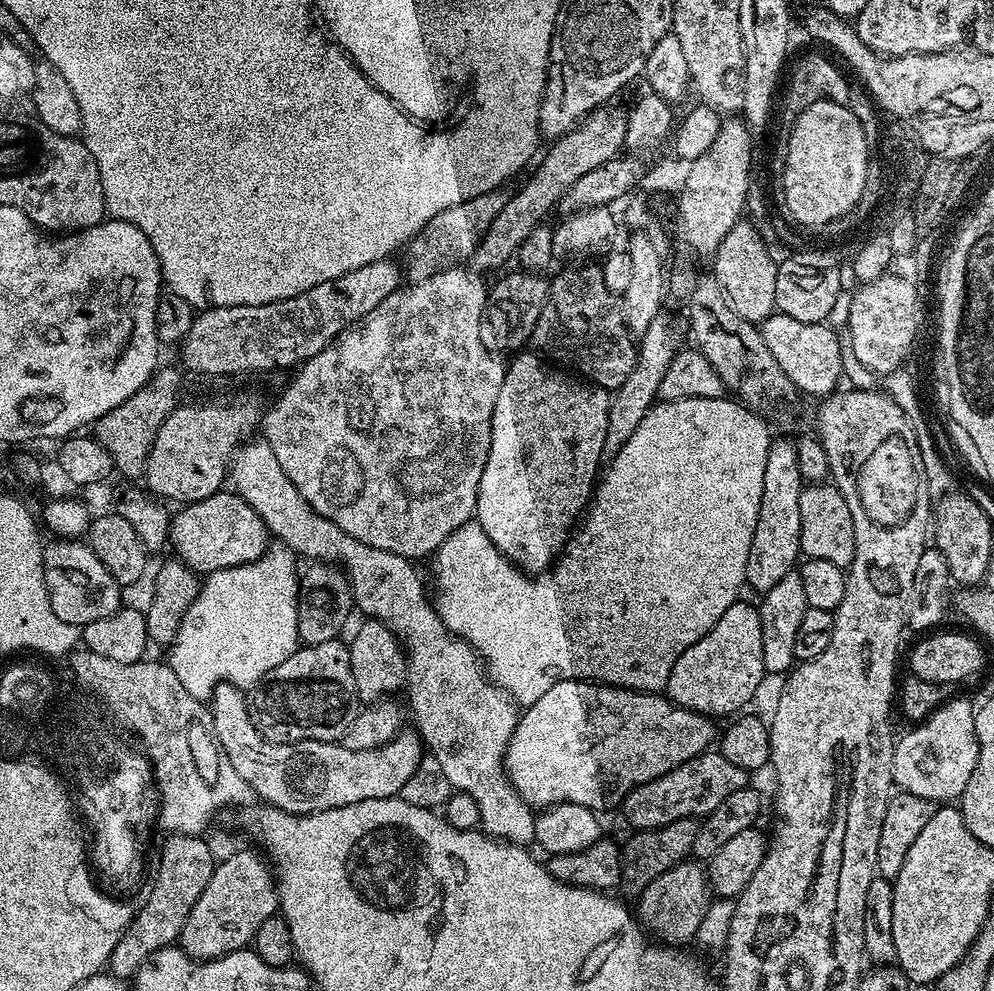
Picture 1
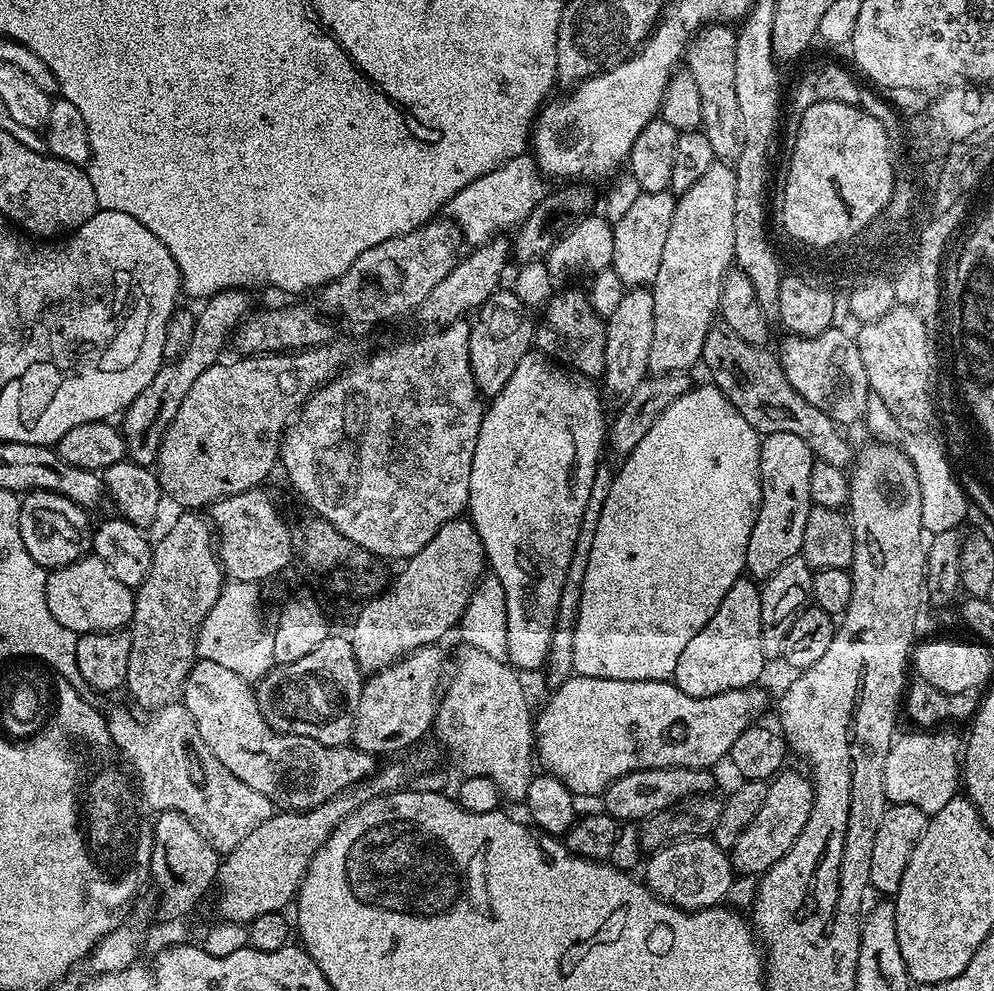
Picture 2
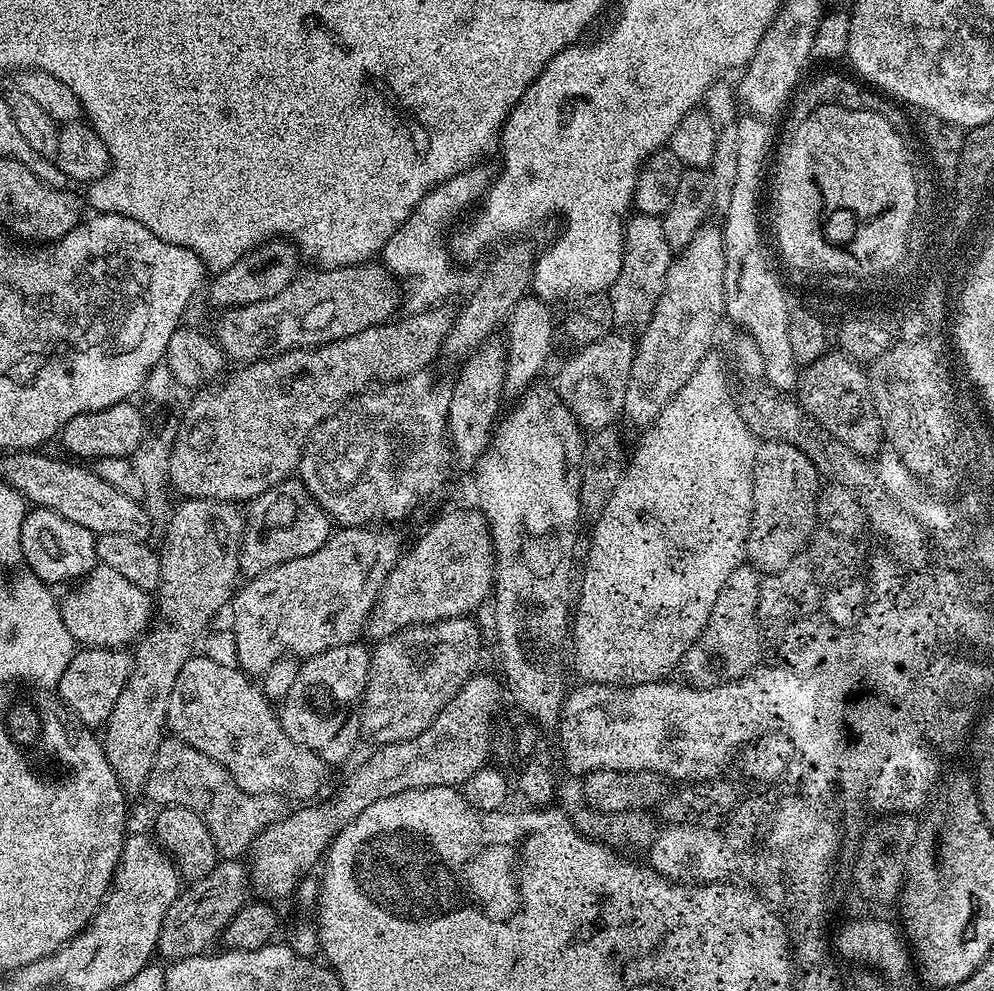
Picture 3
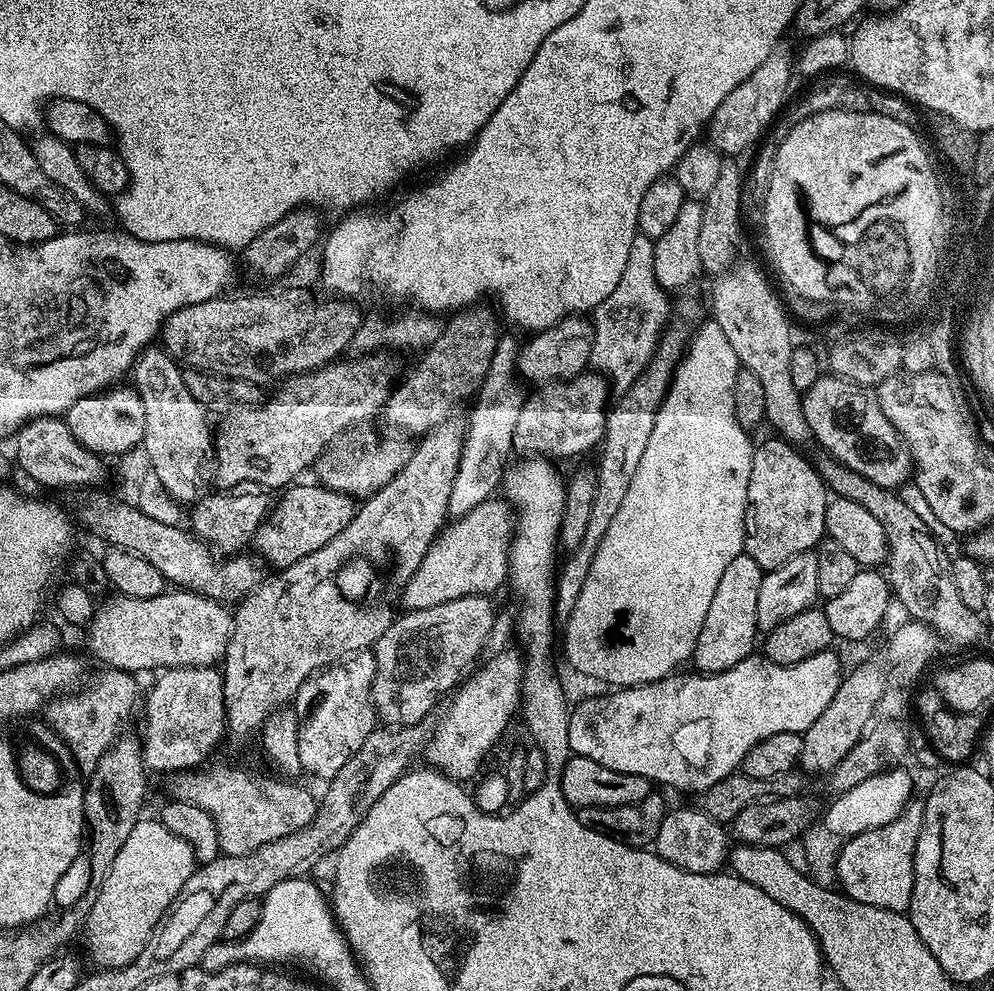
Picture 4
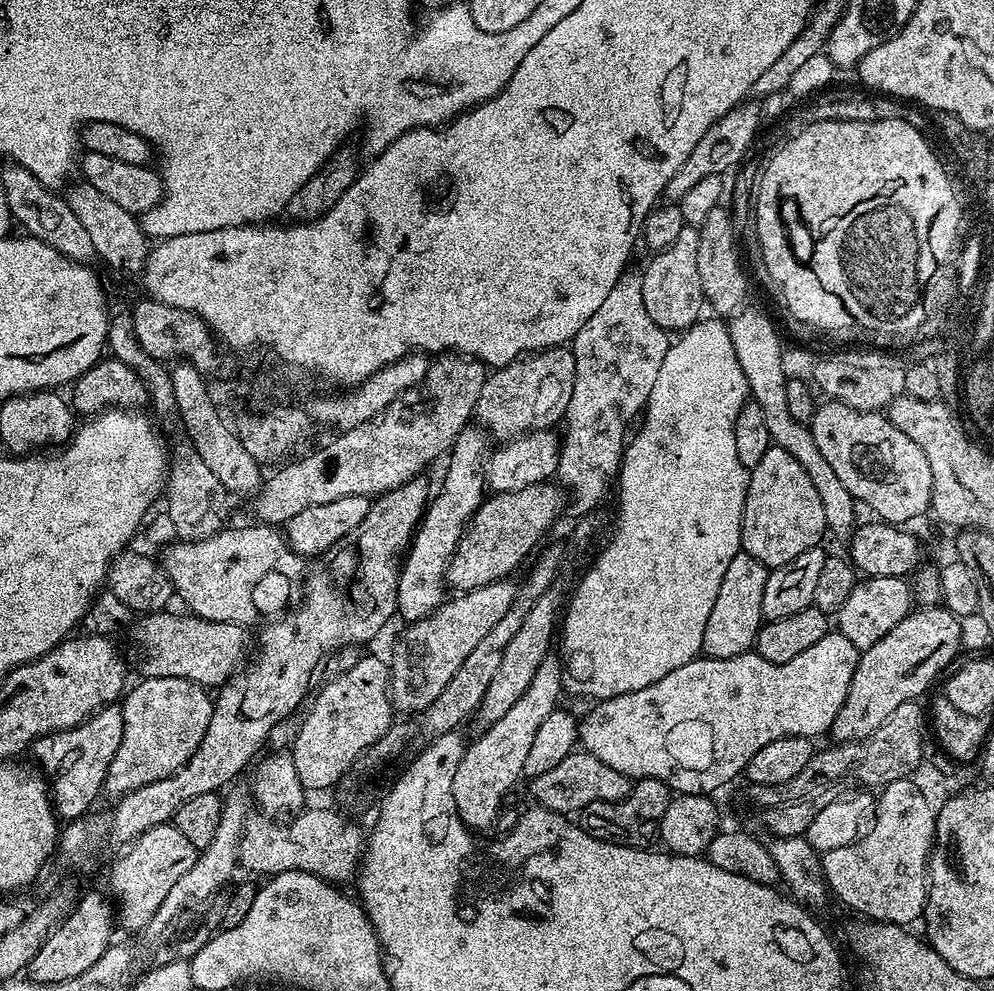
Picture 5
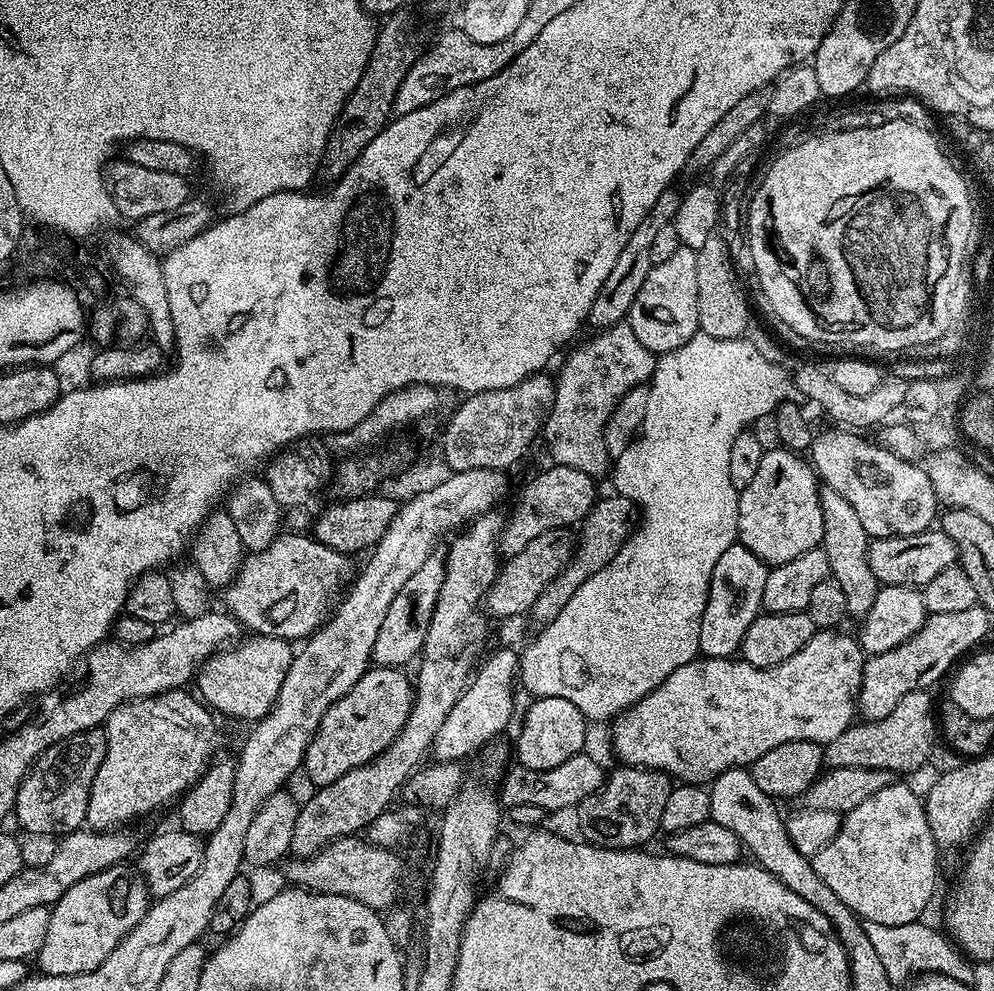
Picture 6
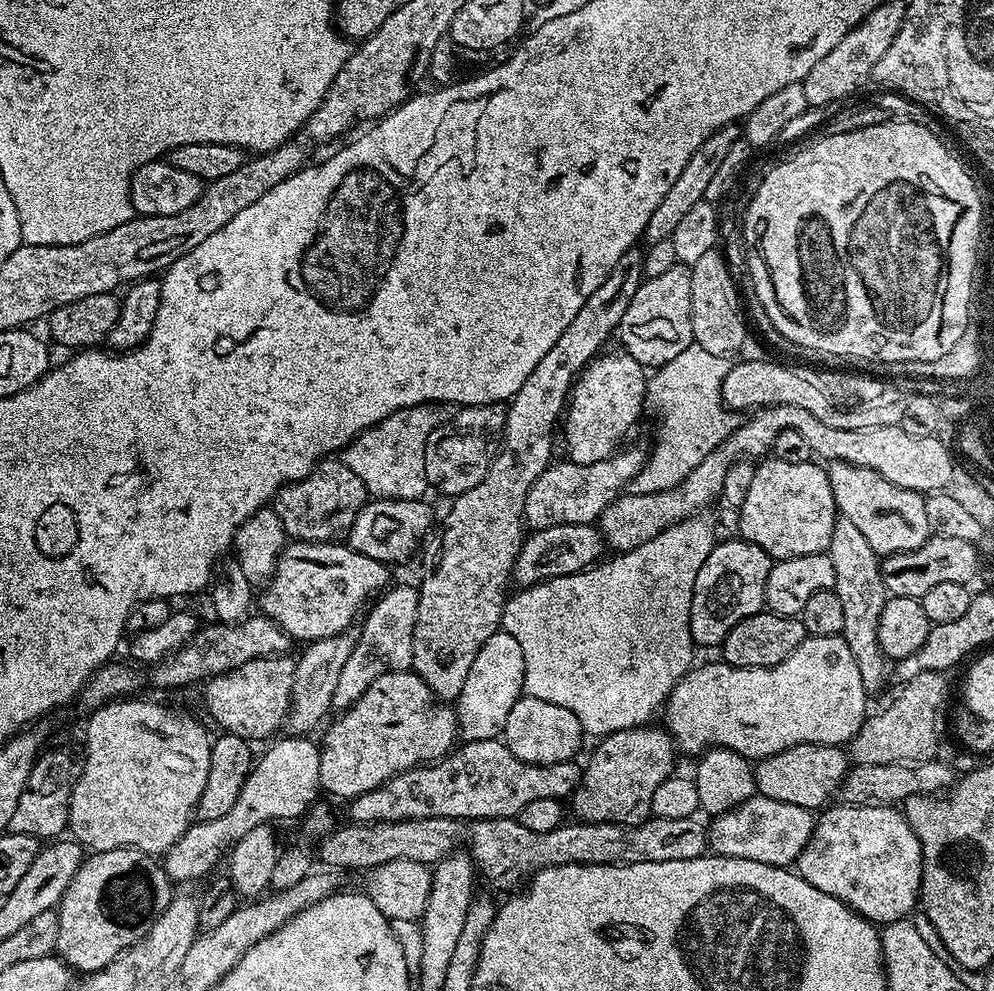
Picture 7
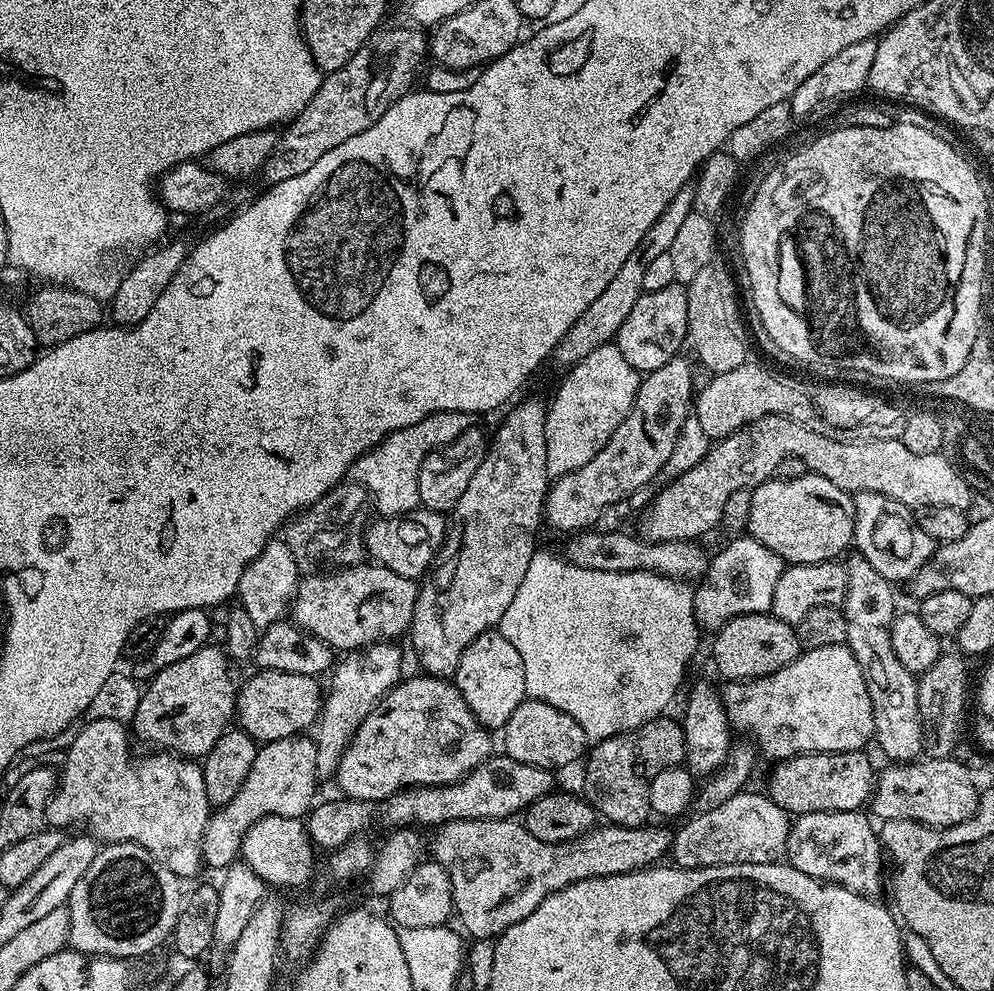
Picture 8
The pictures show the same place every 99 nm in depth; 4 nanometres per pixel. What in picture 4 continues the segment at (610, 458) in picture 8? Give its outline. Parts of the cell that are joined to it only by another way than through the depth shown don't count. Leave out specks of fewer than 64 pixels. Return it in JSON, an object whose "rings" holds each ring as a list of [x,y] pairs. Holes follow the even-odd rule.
{"rings":[[[491,498],[464,516],[455,517],[436,537],[418,570],[414,570],[406,582],[402,593],[403,607],[426,610],[467,596],[488,596],[505,587],[513,531],[514,509],[504,498]]]}

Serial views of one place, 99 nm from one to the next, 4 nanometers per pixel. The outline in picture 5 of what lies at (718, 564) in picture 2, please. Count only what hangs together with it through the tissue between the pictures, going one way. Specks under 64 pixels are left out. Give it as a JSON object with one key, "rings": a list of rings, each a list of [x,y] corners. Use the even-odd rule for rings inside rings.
{"rings":[[[701,318],[687,329],[679,338],[673,339],[662,368],[655,379],[648,403],[642,412],[644,425],[636,432],[636,437],[627,441],[620,461],[618,483],[620,482],[620,517],[616,520],[616,529],[608,540],[608,545],[600,552],[600,557],[592,564],[592,569],[580,580],[576,593],[571,593],[562,616],[562,636],[564,632],[564,652],[562,660],[566,665],[566,676],[573,680],[593,701],[609,700],[622,694],[630,694],[634,690],[642,690],[642,686],[650,686],[658,682],[658,678],[666,678],[670,670],[678,670],[678,666],[686,666],[686,662],[697,659],[704,647],[706,621],[710,619],[710,610],[714,610],[714,598],[718,598],[718,586],[722,586],[722,574],[726,574],[726,566],[734,562],[734,558],[742,550],[740,547],[740,523],[744,517],[744,499],[748,489],[749,469],[738,462],[738,450],[734,450],[734,422],[736,411],[749,399],[746,374],[742,374],[742,366],[738,366],[738,354],[734,354],[734,342],[730,342],[728,325],[723,319]]]}

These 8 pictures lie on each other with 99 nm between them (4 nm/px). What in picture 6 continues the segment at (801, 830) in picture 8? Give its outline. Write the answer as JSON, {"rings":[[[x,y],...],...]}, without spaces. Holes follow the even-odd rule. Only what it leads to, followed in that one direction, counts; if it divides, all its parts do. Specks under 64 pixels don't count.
{"rings":[[[893,782],[890,786],[878,790],[878,794],[866,798],[866,802],[862,802],[862,806],[854,806],[854,810],[843,813],[840,829],[834,838],[831,838],[830,842],[826,843],[826,846],[818,850],[810,859],[818,878],[822,878],[822,882],[826,882],[826,886],[830,886],[830,890],[834,890],[834,894],[838,894],[838,898],[842,898],[842,902],[846,902],[846,906],[850,906],[850,910],[861,921],[869,920],[884,926],[901,926],[919,921],[924,916],[922,915],[924,907],[931,902],[932,895],[936,892],[936,855],[938,855],[938,849],[934,842],[934,834],[930,834],[930,822],[926,822],[923,799],[916,796],[913,790],[908,788],[907,783]]]}

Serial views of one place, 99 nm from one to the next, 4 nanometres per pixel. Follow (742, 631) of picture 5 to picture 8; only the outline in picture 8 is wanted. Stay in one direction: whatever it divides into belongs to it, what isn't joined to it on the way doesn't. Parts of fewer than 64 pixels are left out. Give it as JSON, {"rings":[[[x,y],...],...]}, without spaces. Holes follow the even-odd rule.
{"rings":[[[747,534],[737,535],[720,553],[709,559],[707,568],[694,588],[696,623],[701,629],[718,630],[726,622],[742,614],[771,613],[774,586],[782,578],[786,562],[774,550],[766,550],[762,542]]]}

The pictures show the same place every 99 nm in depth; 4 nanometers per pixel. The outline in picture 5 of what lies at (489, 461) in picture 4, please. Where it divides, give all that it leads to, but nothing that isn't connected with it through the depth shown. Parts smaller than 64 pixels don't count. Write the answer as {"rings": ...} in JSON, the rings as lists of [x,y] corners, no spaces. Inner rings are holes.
{"rings":[[[469,426],[459,432],[458,438],[449,449],[446,472],[442,482],[442,491],[425,509],[420,526],[413,536],[409,552],[403,559],[399,586],[396,591],[397,613],[406,622],[420,620],[439,608],[444,602],[441,586],[444,586],[447,566],[456,552],[473,514],[486,498],[487,457],[490,448],[483,429]]]}

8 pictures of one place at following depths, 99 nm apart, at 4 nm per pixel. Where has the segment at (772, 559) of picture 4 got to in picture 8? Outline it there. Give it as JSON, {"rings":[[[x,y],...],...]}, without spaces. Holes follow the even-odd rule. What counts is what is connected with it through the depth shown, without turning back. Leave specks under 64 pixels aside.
{"rings":[[[810,471],[798,478],[786,478],[785,480],[773,478],[766,482],[762,482],[754,489],[751,489],[751,494],[750,518],[748,519],[748,526],[746,529],[747,535],[754,537],[758,542],[762,542],[762,546],[766,546],[766,550],[774,550],[774,554],[781,556],[788,564],[813,564],[814,562],[826,562],[827,560],[835,560],[843,557],[845,553],[849,551],[847,548],[850,548],[856,534],[856,501],[851,495],[849,495],[849,493],[844,492],[838,486],[834,486],[834,482],[830,482],[830,478],[822,478],[817,472]]]}

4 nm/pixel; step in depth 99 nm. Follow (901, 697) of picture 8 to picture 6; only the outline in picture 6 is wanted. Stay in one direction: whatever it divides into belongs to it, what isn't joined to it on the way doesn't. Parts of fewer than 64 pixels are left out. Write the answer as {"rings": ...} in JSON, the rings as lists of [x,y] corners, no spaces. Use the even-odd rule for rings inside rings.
{"rings":[[[821,483],[820,501],[822,502],[822,534],[824,535],[822,547],[828,559],[828,571],[831,579],[836,580],[846,593],[848,616],[863,618],[870,610],[870,606],[874,604],[878,587],[878,581],[873,571],[870,570],[868,531],[866,526],[862,526],[854,506],[850,506],[848,499],[842,498],[842,494],[838,494],[838,490]]]}

